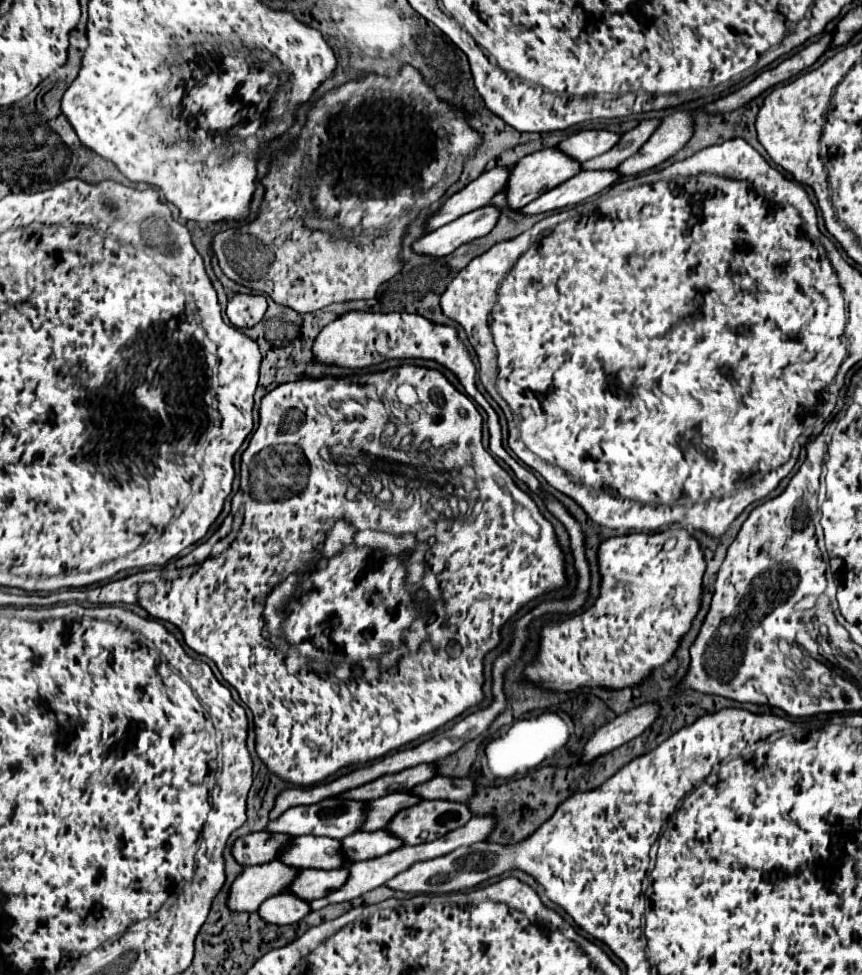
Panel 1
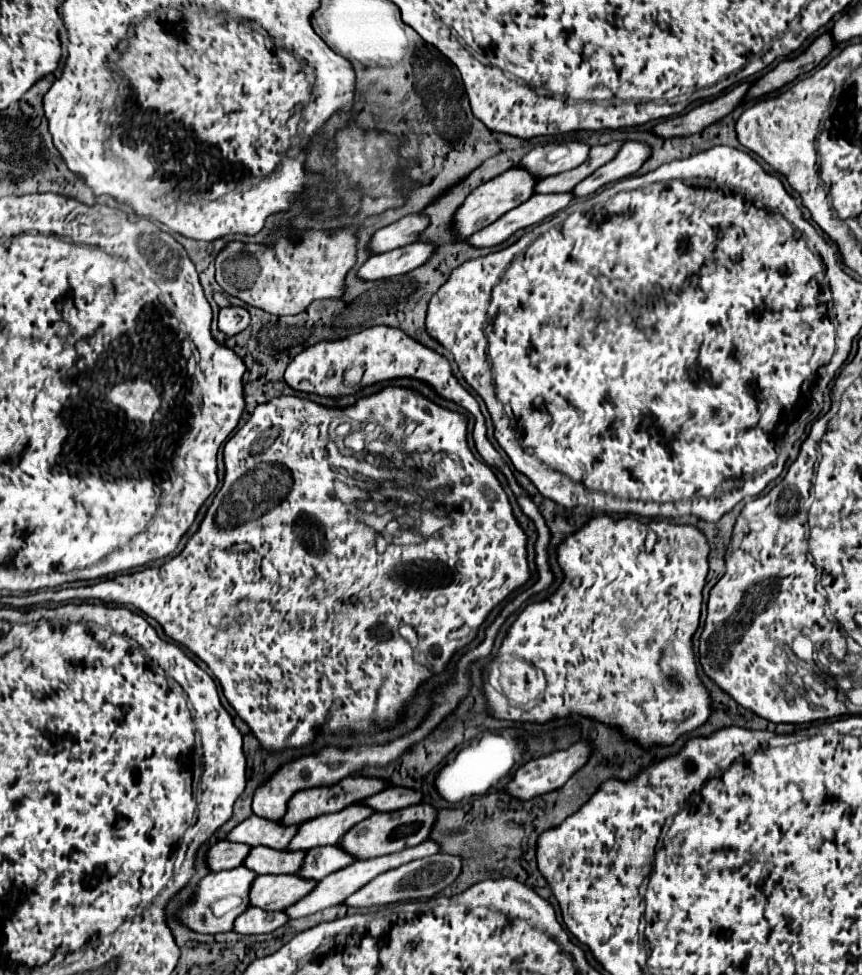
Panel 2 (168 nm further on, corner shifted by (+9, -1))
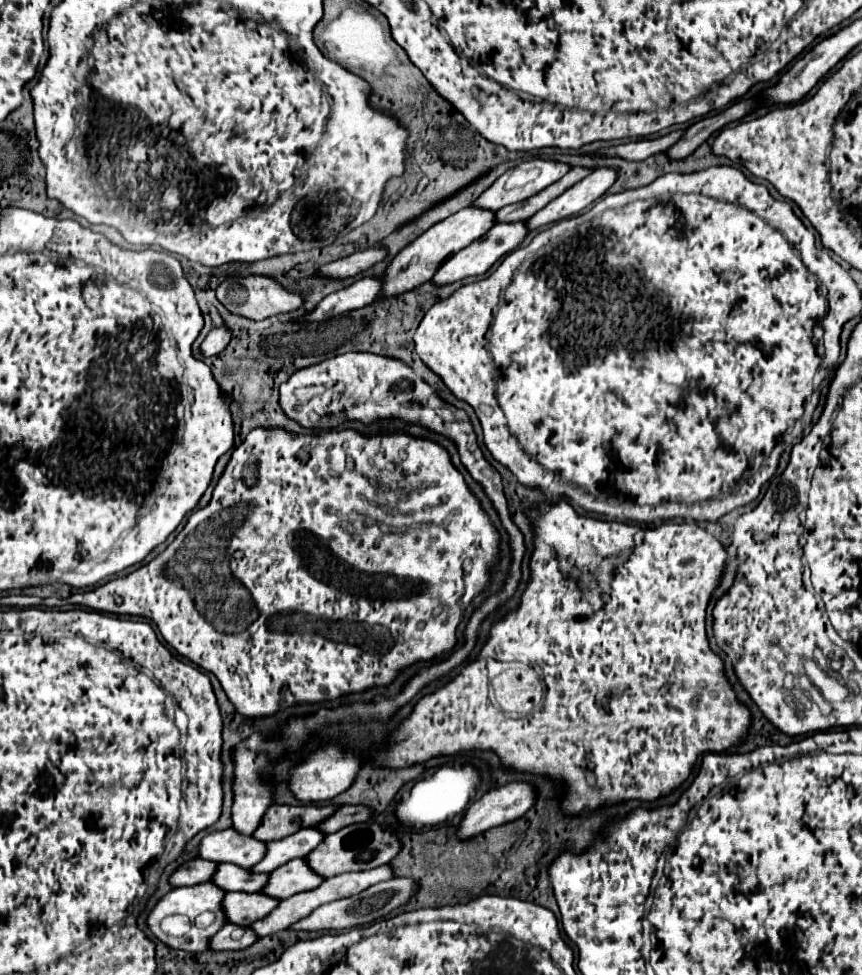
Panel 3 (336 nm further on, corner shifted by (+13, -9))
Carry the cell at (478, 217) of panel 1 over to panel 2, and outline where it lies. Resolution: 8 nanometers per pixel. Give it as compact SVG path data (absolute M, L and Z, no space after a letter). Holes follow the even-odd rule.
M415 241L415 243L409 243L409 245L397 247L389 253L373 255L359 269L359 277L367 279L367 281L377 281L377 279L409 273L415 267L425 265L425 261L429 261L429 257L435 253L435 249L437 247L433 243Z

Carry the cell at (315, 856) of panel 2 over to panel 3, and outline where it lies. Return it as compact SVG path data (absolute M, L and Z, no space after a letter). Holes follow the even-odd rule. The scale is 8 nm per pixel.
M293 859L269 875L269 881L261 893L283 901L295 893L303 893L319 887L321 881L323 879L317 873L313 873L303 859Z

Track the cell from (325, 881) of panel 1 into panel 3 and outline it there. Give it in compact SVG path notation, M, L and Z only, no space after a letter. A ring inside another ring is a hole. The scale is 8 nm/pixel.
M227 893L225 895L225 917L229 917L227 923L239 925L239 927L245 927L245 925L249 927L253 921L269 915L277 903L279 903L277 899L271 899L263 893Z

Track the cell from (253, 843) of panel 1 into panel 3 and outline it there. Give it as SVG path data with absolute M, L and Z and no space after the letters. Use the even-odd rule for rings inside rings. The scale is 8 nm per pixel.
M191 859L187 863L183 863L171 877L169 883L171 887L185 887L185 885L199 885L199 883L207 883L213 873L215 873L213 863L205 861L205 859Z

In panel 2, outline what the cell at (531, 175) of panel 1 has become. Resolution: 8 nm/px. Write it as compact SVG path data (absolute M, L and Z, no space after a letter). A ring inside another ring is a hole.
M509 169L509 173L501 173L497 177L493 177L493 181L487 181L485 185L477 187L461 205L461 209L455 215L455 225L457 225L457 233L461 237L471 237L475 231L491 225L493 221L497 221L501 215L505 215L507 211L511 211L513 207L519 207L521 203L525 203L533 193L535 193L535 185L537 181L533 181L533 177L529 177L529 173L525 173L525 169Z

